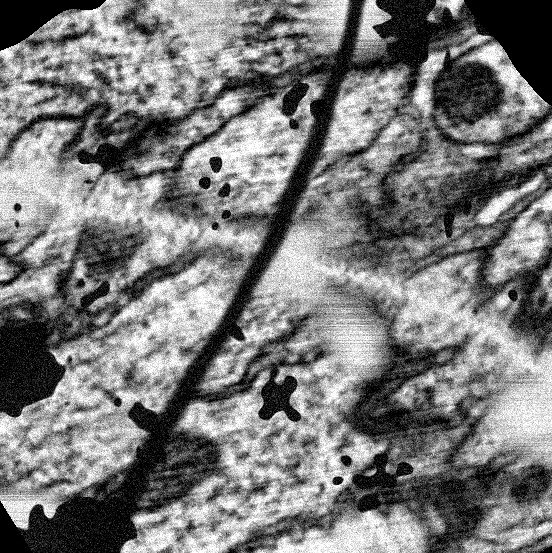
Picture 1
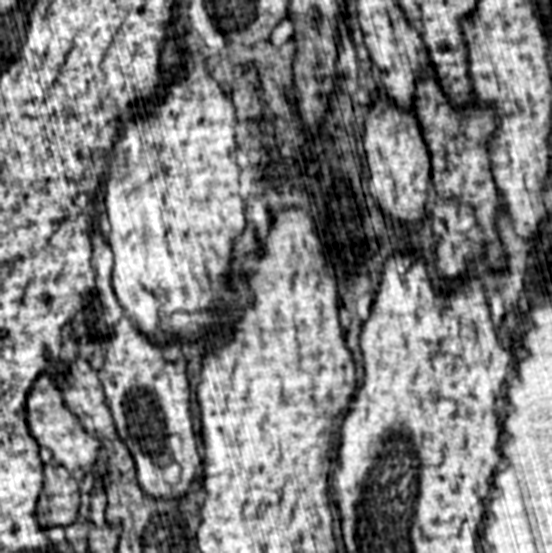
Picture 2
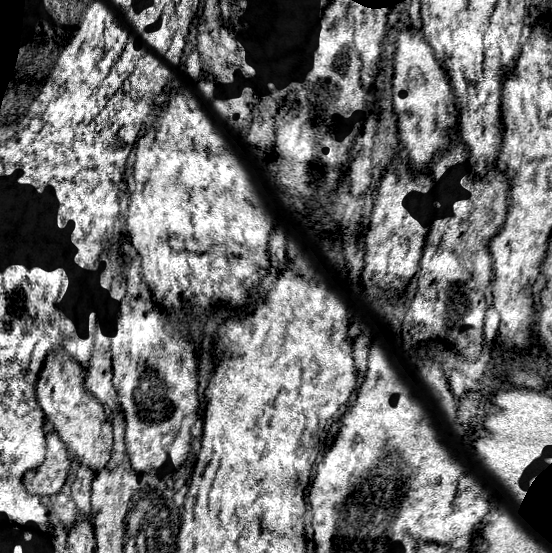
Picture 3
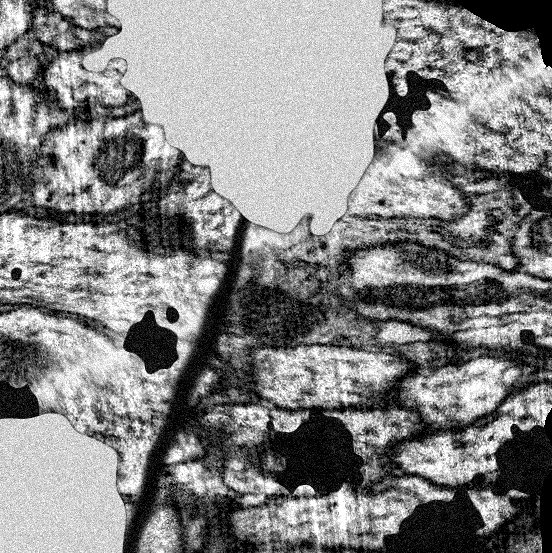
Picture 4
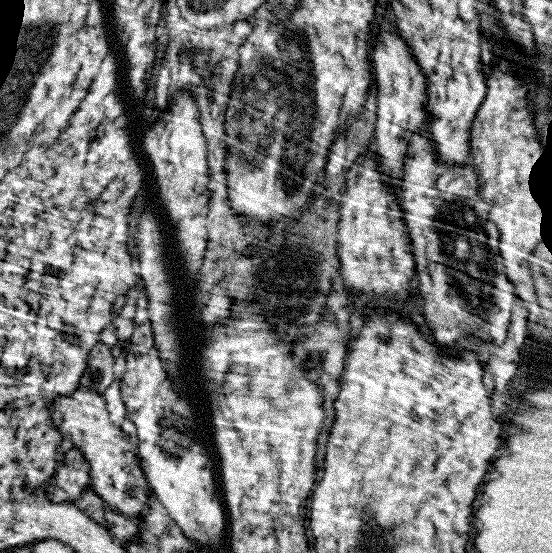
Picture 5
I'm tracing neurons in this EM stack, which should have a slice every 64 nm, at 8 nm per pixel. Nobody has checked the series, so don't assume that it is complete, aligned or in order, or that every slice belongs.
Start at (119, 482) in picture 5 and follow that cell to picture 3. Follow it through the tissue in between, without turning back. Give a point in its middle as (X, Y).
(61, 390)

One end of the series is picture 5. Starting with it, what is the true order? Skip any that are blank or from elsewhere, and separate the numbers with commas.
5, 4, 3, 2, 1

